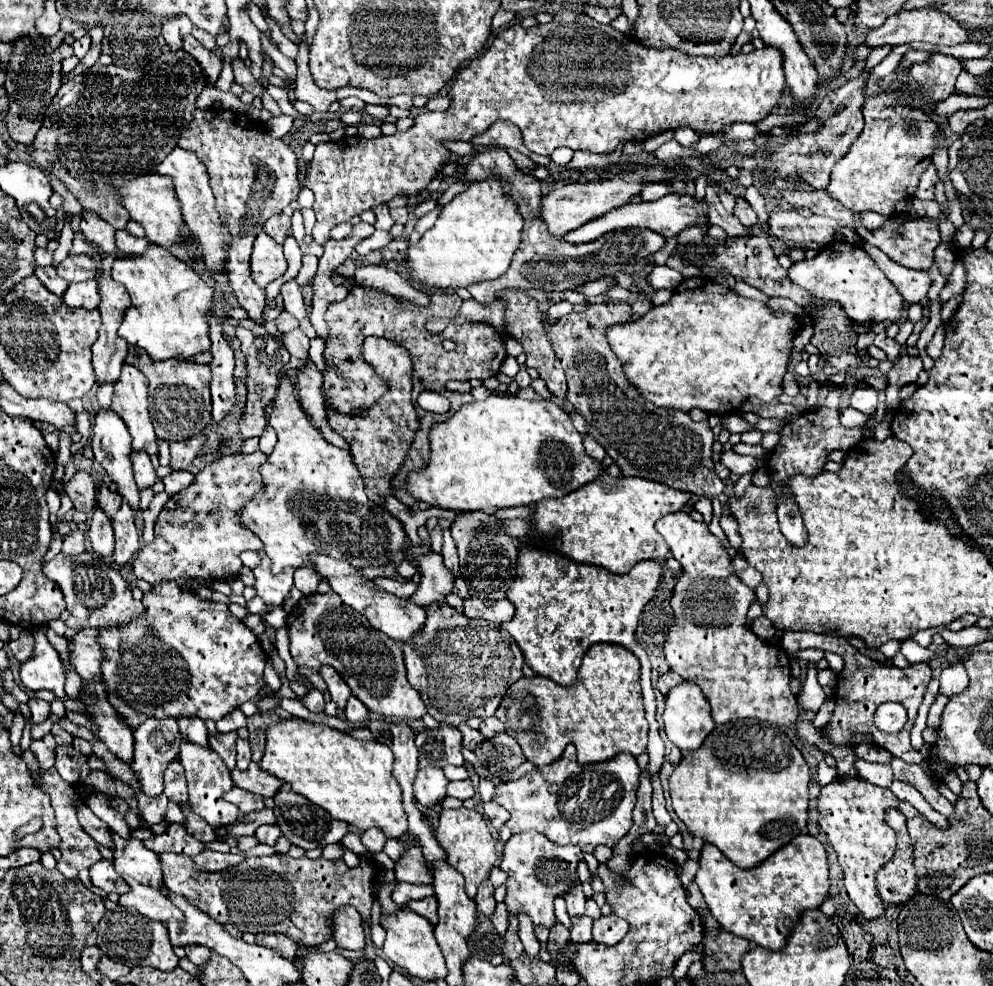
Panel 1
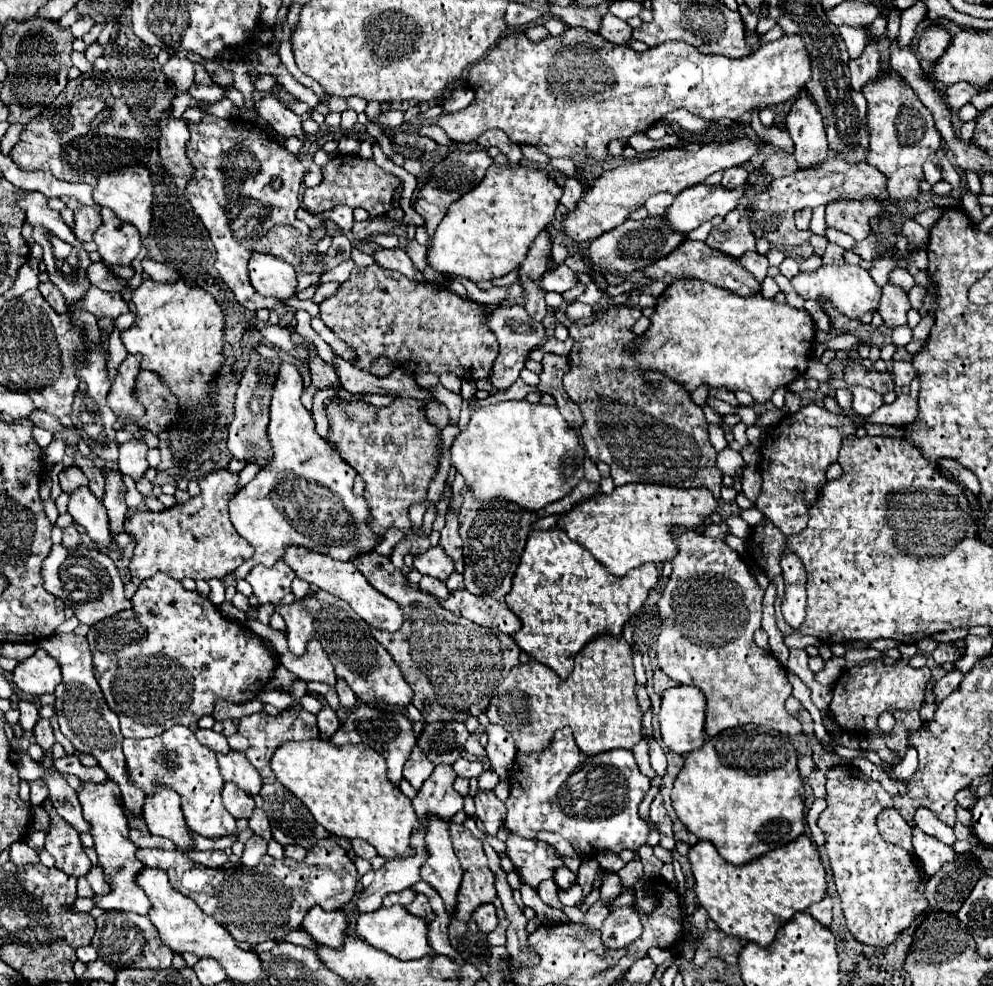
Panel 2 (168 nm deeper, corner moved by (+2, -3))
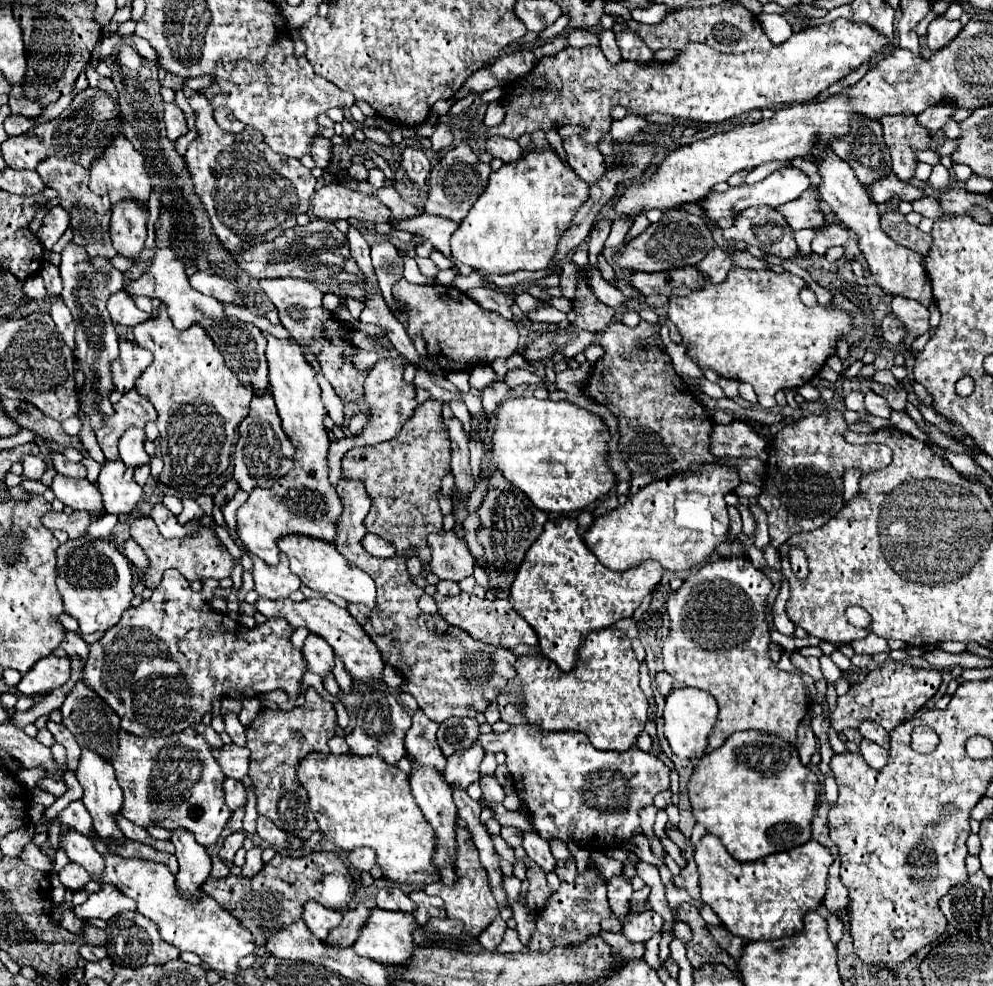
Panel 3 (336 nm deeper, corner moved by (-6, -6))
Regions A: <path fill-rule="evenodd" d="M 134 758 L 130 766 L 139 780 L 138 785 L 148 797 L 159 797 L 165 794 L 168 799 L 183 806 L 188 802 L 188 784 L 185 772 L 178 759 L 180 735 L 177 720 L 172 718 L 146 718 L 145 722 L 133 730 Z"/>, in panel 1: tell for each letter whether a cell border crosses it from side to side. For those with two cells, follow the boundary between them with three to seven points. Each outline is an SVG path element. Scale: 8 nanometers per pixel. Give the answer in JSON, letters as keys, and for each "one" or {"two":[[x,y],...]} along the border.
{"A":{"two":[[177,759],[165,769],[163,776],[164,793]]}}

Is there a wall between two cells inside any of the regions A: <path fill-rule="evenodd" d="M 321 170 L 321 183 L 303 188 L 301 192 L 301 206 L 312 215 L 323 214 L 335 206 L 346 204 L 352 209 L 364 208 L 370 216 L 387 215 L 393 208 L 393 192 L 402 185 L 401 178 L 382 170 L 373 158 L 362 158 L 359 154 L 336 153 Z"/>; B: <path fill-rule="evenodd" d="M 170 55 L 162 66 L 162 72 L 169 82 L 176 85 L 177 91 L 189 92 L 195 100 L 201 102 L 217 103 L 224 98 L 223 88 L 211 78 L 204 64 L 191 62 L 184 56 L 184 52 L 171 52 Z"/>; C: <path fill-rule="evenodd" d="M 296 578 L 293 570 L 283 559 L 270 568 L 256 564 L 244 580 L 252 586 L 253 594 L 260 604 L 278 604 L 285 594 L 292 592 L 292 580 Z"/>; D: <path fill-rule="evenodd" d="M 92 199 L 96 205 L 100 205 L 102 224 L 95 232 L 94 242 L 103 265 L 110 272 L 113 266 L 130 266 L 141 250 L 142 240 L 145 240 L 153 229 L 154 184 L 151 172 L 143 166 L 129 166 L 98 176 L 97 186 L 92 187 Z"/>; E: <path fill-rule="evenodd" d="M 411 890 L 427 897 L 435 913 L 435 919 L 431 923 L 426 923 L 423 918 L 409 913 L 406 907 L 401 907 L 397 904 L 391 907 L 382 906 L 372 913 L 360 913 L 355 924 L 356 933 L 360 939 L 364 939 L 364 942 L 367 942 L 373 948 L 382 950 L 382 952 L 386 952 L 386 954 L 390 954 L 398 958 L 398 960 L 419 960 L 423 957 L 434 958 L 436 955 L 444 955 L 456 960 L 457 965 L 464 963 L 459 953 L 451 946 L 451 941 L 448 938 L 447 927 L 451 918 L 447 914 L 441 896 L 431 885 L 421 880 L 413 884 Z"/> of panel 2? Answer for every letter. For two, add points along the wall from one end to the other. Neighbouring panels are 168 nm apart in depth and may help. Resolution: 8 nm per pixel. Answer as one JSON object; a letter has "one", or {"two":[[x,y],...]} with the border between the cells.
{"A":"one","B":{"two":[[193,63],[193,79],[188,87],[188,91]]},"C":"one","D":{"two":[[100,206],[108,207],[120,219],[131,224],[142,239]]},"E":{"two":[[428,923],[428,944],[436,954]]}}

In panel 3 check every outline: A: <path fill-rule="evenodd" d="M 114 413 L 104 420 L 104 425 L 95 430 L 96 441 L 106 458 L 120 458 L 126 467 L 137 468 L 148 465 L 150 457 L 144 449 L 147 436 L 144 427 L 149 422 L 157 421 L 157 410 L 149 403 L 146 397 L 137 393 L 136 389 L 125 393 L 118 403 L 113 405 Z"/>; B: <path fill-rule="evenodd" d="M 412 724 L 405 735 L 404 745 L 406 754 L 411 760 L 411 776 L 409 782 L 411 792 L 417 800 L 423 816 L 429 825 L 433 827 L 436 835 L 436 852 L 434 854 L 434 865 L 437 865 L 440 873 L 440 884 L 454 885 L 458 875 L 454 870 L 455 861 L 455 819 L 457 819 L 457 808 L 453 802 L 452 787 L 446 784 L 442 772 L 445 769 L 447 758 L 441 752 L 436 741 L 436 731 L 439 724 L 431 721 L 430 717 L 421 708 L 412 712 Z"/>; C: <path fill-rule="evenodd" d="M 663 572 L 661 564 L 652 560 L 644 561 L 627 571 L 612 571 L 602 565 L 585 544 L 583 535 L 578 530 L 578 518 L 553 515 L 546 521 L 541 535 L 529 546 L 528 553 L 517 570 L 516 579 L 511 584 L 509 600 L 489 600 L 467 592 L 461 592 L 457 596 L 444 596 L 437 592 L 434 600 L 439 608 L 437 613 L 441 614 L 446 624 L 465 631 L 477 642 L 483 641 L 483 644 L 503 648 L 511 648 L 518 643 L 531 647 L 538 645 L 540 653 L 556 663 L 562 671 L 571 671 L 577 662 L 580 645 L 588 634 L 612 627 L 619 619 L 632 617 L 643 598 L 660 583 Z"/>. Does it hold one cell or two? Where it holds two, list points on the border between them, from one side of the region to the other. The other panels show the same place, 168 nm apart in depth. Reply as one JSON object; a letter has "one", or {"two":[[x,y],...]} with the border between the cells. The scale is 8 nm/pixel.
{"A":{"two":[[143,428],[131,425],[122,433],[117,442],[118,457]]},"B":{"two":[[411,761],[417,764],[432,766],[441,772]]},"C":{"two":[[511,599],[514,610],[534,630],[538,644]]}}

